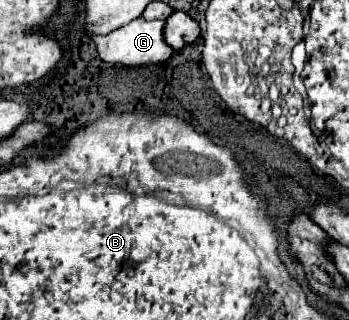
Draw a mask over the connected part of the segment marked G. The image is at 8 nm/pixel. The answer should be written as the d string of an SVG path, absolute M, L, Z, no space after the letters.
M136 17L134 21L114 29L108 35L96 35L94 39L98 57L104 63L112 65L124 65L124 67L140 67L140 65L152 65L162 63L172 55L172 47L164 41L164 21L146 21L144 17Z

